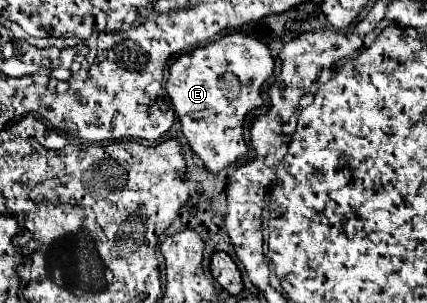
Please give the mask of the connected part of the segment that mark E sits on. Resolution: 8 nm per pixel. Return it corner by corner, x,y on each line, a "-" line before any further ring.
240,33
224,35
206,47
180,55
172,63
166,91
180,117
184,137
210,173
218,173
248,155
244,123
252,111
264,109
262,85
272,73
270,49
262,41

